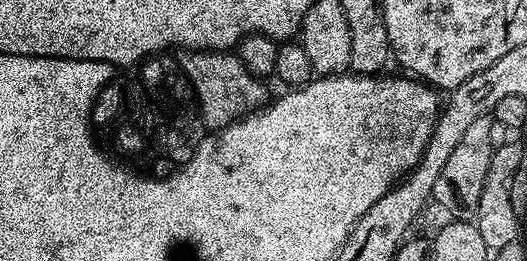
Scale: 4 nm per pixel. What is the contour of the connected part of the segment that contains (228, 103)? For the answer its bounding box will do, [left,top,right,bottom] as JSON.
[178,50,267,130]

